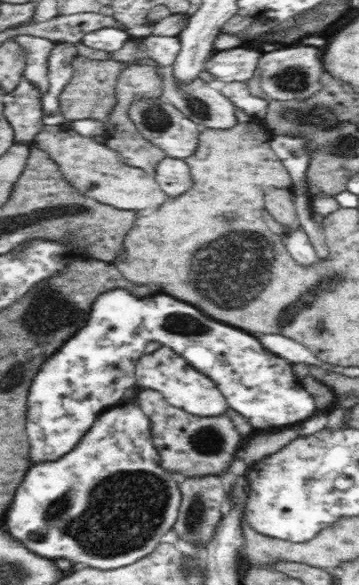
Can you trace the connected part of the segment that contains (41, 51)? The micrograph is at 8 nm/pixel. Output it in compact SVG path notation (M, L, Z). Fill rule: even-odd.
M32 36L16 37L18 44L24 48L26 67L24 79L31 81L42 94L48 91L48 57L54 49L55 42L34 40Z

